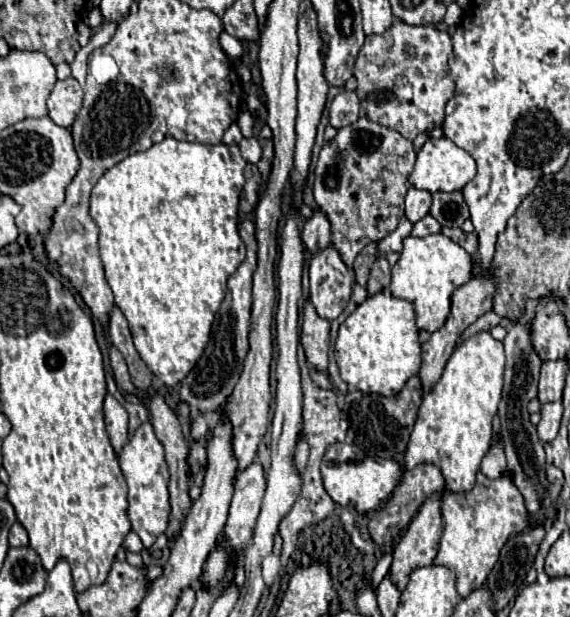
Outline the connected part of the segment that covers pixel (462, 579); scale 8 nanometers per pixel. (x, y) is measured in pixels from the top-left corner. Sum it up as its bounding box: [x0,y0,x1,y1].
[434,473,528,597]

